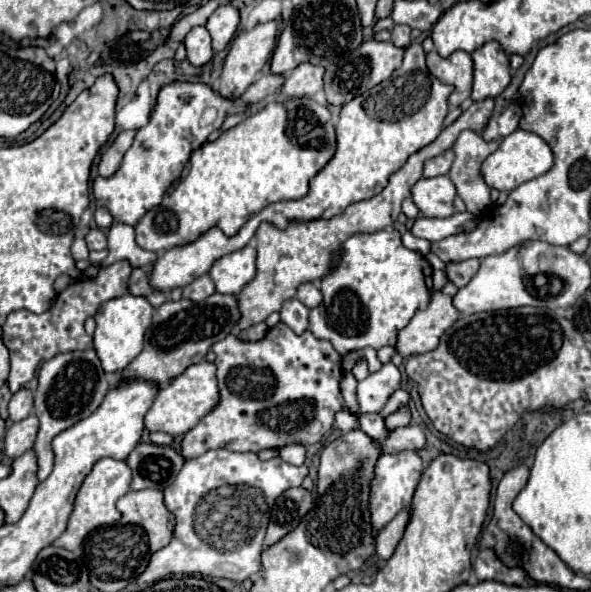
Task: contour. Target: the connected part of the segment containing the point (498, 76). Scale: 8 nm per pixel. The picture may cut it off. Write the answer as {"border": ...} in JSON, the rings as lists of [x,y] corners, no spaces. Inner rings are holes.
{"border":[[[497,41],[485,43],[481,49],[473,51],[475,81],[473,81],[473,101],[483,101],[487,97],[497,97],[511,83],[509,55],[501,49]]]}

